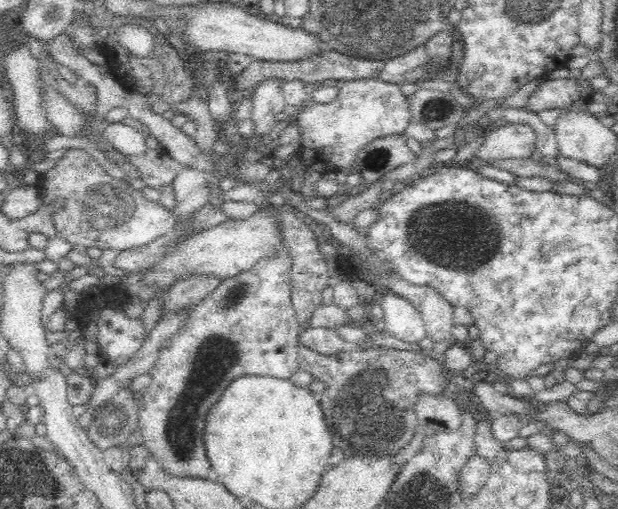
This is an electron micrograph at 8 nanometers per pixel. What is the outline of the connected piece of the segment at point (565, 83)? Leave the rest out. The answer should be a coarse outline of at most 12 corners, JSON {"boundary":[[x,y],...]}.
{"boundary":[[547,78],[529,108],[569,108],[587,96],[575,78]]}

